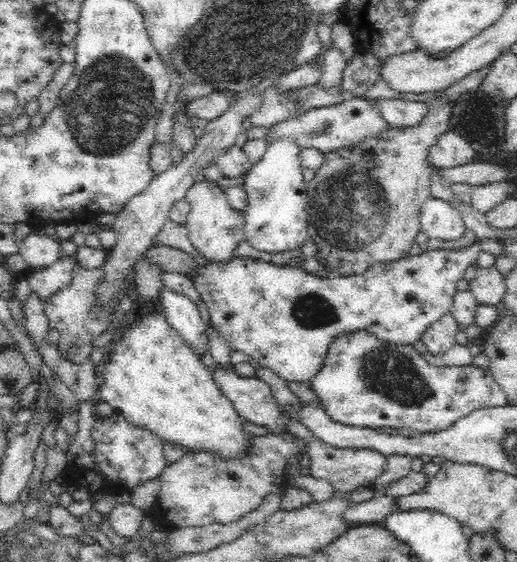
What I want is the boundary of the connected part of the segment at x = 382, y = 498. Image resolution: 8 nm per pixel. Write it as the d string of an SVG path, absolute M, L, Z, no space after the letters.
M375 494L370 501L354 504L344 515L348 522L355 525L381 524L388 515L398 509L399 502L392 495Z

